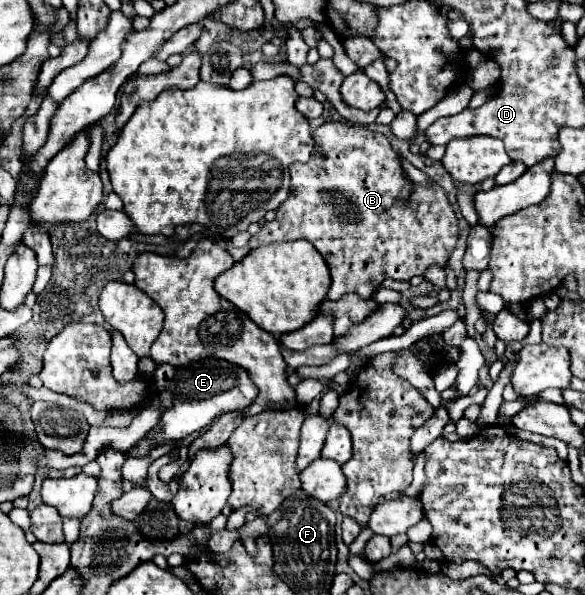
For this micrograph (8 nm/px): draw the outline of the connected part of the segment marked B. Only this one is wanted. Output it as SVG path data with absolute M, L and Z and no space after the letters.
M324 122L312 132L312 136L316 146L310 162L296 162L290 166L292 194L276 210L276 218L272 222L264 222L260 232L250 238L250 248L300 238L308 240L324 256L330 268L330 300L338 300L348 292L372 296L386 278L410 282L412 276L422 276L428 266L444 266L448 262L458 242L458 218L454 216L446 192L434 182L432 186L422 188L408 180L400 170L398 154L382 132L350 122Z

